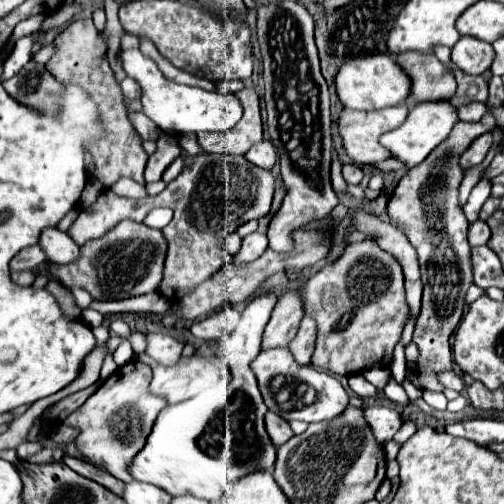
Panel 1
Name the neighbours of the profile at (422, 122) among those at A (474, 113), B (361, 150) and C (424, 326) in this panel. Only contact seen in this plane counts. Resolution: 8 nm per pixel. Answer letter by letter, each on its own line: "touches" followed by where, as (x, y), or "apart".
A: touches (458, 115)
B: touches (388, 131)
C: touches (436, 147)

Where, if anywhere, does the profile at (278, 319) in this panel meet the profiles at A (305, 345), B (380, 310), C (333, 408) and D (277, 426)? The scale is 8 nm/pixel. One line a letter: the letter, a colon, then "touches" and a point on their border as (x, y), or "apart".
A: touches (296, 331)
B: touches (301, 300)
C: touches (274, 347)
D: apart

